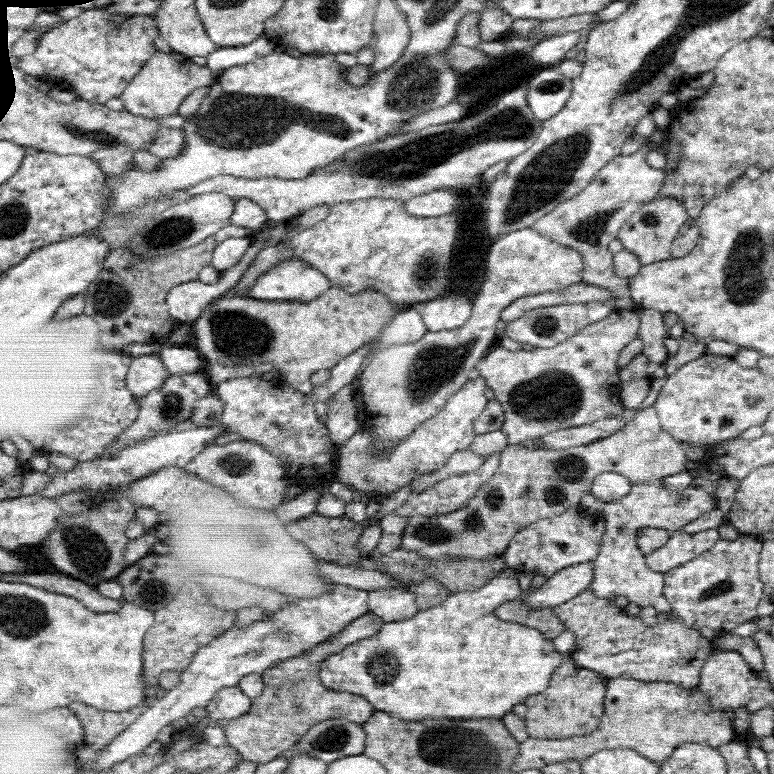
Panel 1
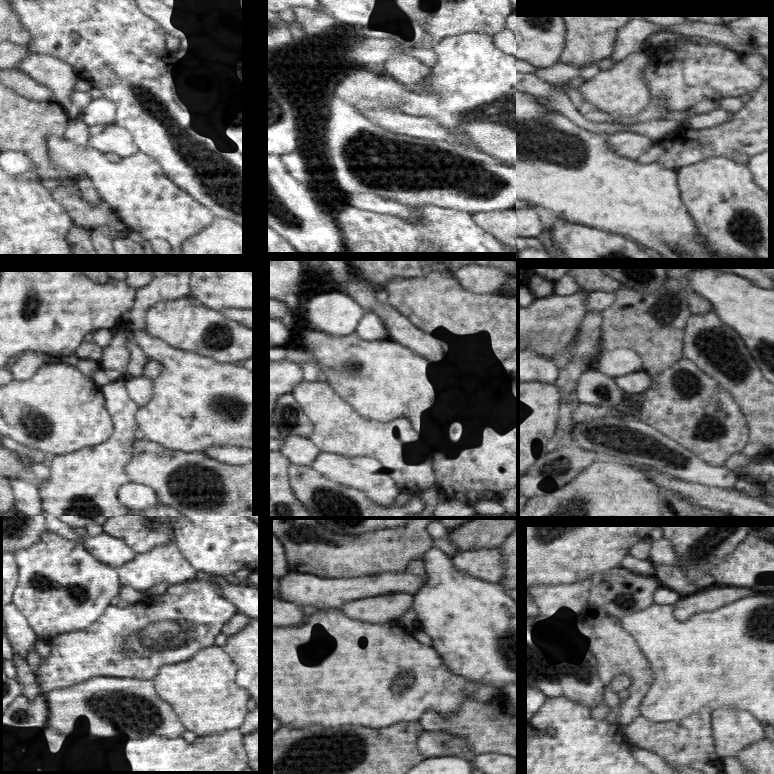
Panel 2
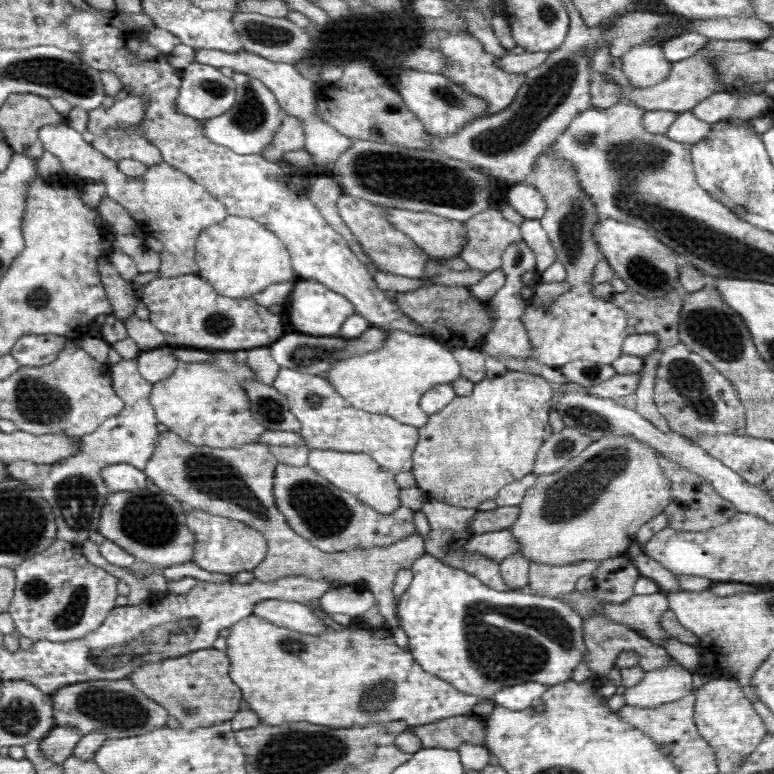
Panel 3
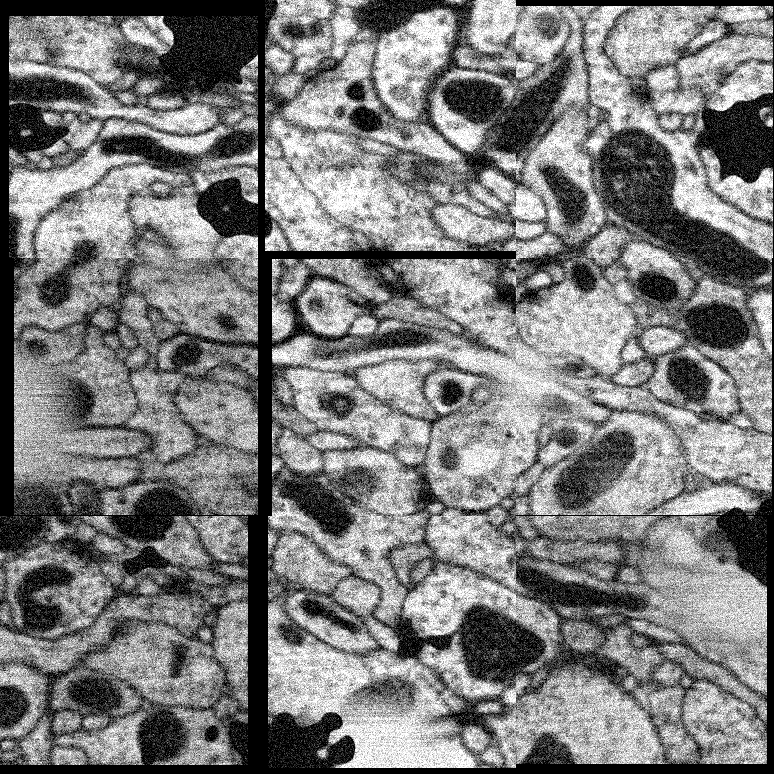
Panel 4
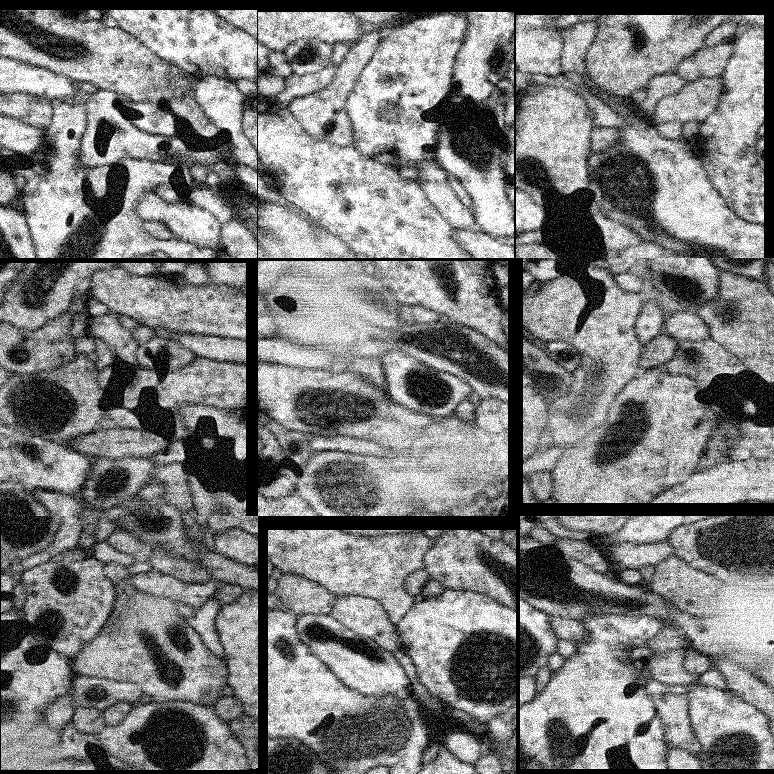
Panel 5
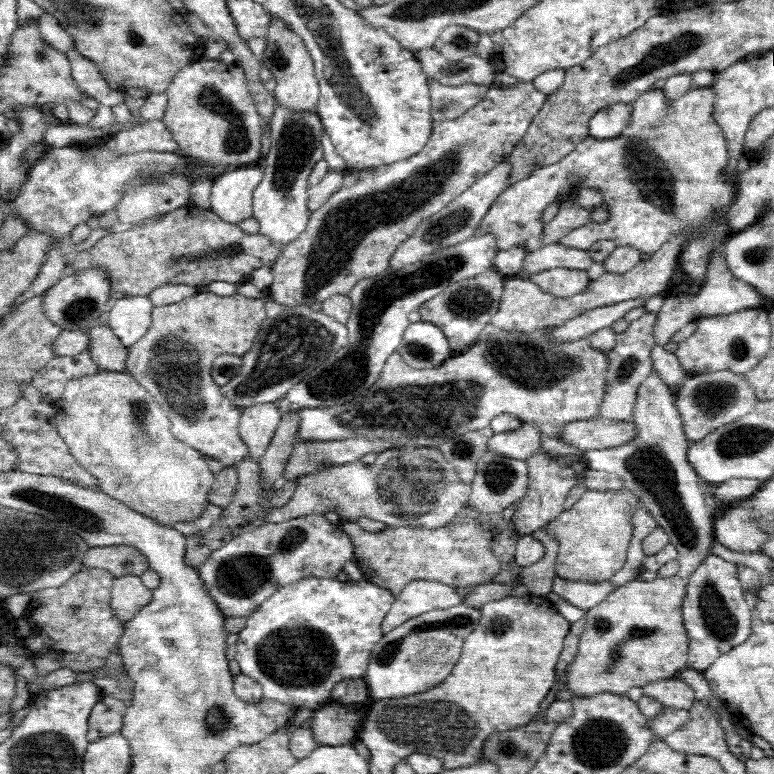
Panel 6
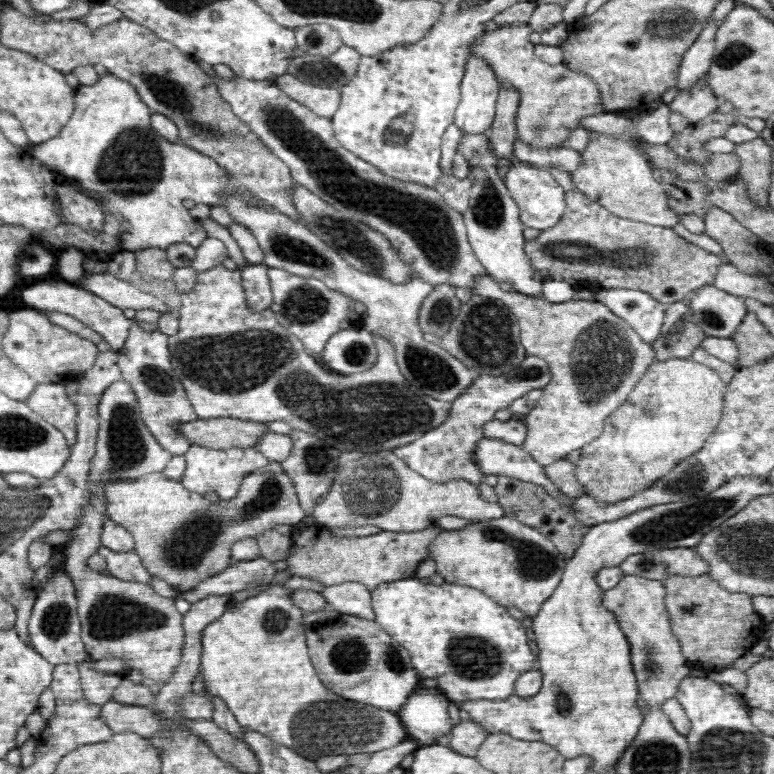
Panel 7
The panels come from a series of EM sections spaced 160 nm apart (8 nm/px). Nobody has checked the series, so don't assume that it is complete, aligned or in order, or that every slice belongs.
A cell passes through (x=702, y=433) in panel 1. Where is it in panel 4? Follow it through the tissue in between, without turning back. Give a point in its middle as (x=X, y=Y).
(x=94, y=390)

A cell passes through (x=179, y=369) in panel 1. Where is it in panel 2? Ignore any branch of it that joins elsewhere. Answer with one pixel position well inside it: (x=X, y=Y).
(x=617, y=363)

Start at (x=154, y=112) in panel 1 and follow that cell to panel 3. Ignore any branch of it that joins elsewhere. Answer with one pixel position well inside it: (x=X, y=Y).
(x=645, y=66)

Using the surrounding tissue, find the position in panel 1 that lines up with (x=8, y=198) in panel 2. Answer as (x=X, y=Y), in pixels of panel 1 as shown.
(x=749, y=203)

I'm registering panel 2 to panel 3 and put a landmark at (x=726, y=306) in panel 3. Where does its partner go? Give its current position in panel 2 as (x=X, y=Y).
(x=729, y=317)

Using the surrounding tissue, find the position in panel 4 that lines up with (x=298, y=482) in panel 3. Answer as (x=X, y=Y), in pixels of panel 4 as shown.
(x=311, y=482)

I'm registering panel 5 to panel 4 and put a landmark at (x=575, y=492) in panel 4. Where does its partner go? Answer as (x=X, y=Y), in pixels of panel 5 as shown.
(x=584, y=480)

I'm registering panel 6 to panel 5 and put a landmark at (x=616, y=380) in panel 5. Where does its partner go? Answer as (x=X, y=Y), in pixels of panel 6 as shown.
(x=163, y=394)

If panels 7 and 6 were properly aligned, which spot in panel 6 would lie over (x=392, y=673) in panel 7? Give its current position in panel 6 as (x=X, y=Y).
(x=381, y=673)

